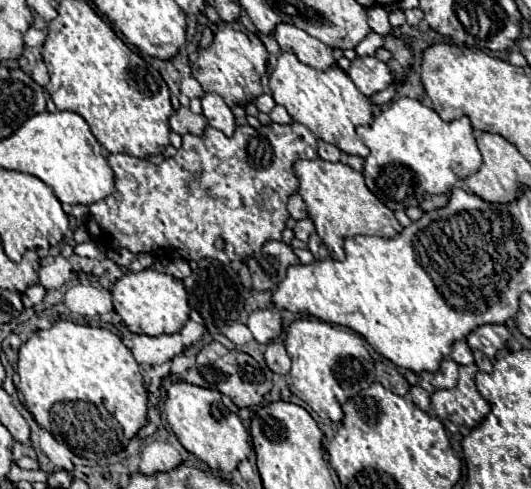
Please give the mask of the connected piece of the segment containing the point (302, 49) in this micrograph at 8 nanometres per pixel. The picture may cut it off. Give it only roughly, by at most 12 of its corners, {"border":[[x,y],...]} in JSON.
{"border":[[292,24],[274,38],[320,72],[336,66],[332,50]]}

